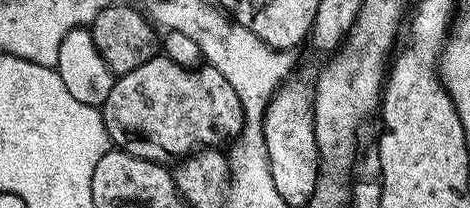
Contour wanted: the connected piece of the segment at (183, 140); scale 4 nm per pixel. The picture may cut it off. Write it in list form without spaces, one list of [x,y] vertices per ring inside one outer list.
[[[158,53],[150,61],[146,61],[146,65],[138,65],[138,69],[130,69],[130,73],[119,76],[112,84],[110,97],[106,97],[102,114],[113,148],[125,151],[135,159],[162,164],[167,164],[168,159],[179,161],[185,155],[201,149],[219,148],[235,140],[246,122],[242,101],[238,101],[234,85],[226,81],[226,77],[218,73],[216,67],[183,67],[170,61],[163,53]]]

